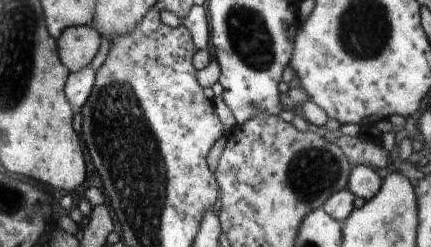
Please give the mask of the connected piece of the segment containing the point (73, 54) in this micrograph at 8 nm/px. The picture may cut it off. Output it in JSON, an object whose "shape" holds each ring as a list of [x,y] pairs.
{"shape":[[[75,26],[67,28],[65,32],[60,35],[60,38],[56,39],[61,62],[68,67],[69,73],[88,68],[88,63],[96,57],[98,49],[100,49],[100,41],[102,41],[98,33],[93,26]]]}

